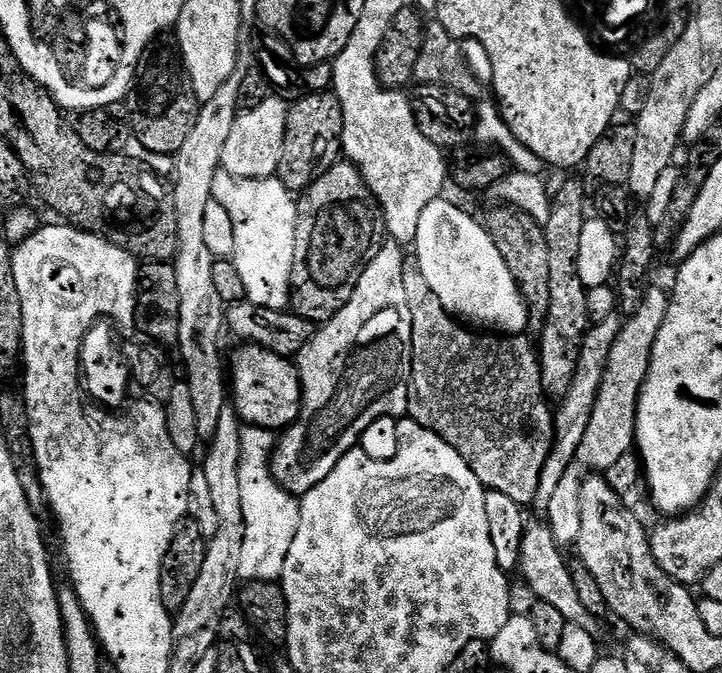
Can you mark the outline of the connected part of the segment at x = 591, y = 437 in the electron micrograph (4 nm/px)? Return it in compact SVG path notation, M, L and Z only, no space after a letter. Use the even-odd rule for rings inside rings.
M649 287L647 291L645 291L644 298L640 301L636 313L627 317L627 319L621 323L618 338L610 350L610 362L606 362L606 374L602 374L602 386L598 390L598 402L594 402L594 414L590 418L590 427L586 429L586 438L582 438L582 446L576 455L576 464L579 465L579 467L592 468L588 470L591 470L596 474L604 474L607 473L610 466L614 466L614 462L618 462L618 458L622 458L622 454L633 451L636 442L636 411L638 410L638 402L640 401L640 391L646 382L646 374L650 370L650 358L652 357L652 351L654 350L654 342L658 342L658 330L662 330L662 322L666 322L666 310L668 309L669 299L669 293L665 291L665 289L663 292L660 288Z

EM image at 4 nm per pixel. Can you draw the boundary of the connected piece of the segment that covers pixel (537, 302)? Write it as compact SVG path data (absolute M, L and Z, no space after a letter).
M496 206L486 219L486 227L494 246L498 246L498 254L502 254L502 262L510 270L520 295L524 297L524 305L528 307L528 327L539 334L547 320L547 306L550 302L549 289L549 251L547 250L544 225L522 209L509 206Z

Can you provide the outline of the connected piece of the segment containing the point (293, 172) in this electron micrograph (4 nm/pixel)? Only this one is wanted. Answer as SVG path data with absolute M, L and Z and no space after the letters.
M335 91L315 92L295 101L288 108L288 121L284 144L280 148L278 175L288 187L289 193L299 194L309 188L330 166L334 166L342 156L342 130L344 115Z

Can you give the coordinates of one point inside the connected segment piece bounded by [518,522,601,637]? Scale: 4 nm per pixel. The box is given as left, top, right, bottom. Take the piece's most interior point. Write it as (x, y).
(549, 577)

